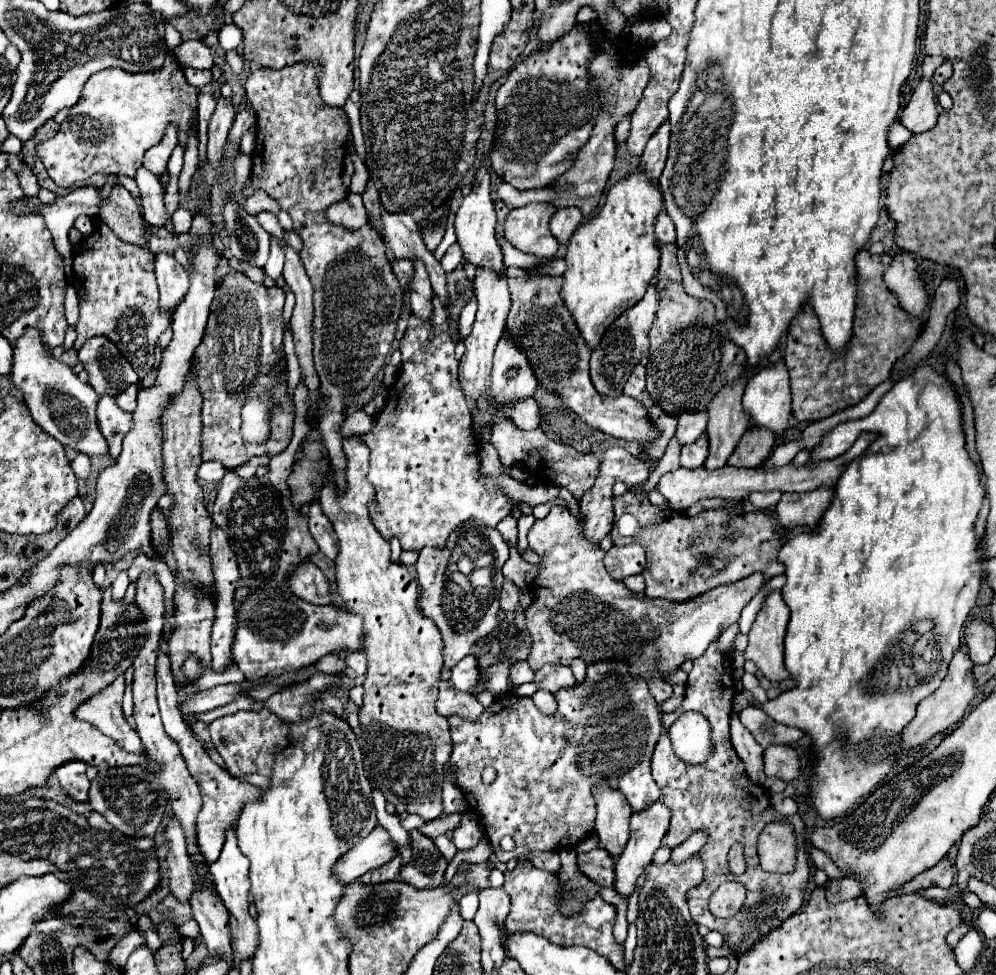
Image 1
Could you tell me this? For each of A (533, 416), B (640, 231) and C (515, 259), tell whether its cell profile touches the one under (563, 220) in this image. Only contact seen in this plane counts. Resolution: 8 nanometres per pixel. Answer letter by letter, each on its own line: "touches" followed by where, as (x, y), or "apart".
A: apart
B: touches (575, 231)
C: apart

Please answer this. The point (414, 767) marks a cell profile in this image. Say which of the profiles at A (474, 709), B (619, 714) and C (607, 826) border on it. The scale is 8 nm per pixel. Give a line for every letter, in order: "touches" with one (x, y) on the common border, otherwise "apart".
A: touches (436, 701)
B: touches (452, 741)
C: apart

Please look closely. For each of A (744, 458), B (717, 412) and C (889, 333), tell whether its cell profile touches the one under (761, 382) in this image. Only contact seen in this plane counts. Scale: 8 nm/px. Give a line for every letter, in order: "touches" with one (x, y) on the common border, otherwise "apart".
A: touches (766, 428)
B: touches (743, 406)
C: touches (790, 385)

